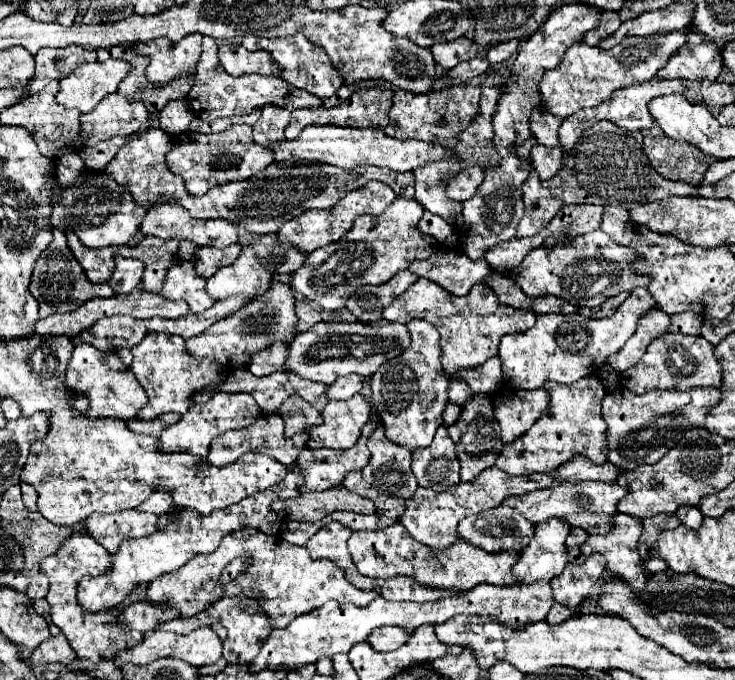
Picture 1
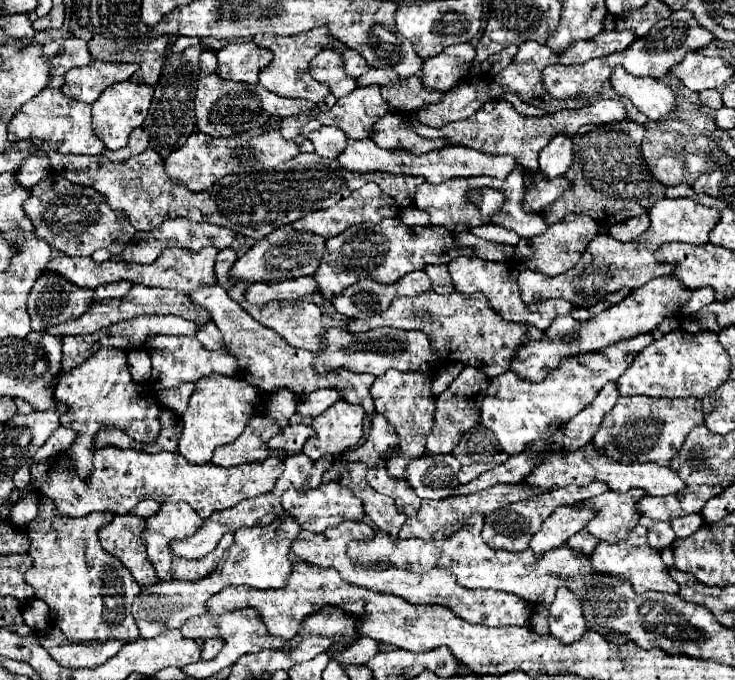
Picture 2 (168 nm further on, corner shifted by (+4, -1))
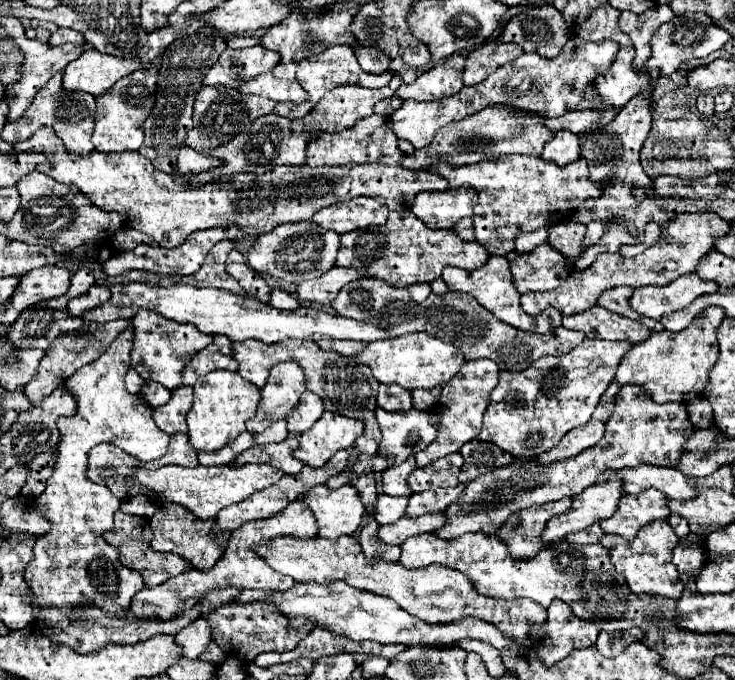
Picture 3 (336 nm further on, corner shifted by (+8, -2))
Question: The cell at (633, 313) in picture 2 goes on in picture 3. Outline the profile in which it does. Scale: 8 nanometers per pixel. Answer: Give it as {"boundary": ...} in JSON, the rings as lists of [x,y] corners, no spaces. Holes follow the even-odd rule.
{"boundary":[[[682,275],[668,287],[638,287],[632,295],[632,309],[650,319],[662,319],[670,311],[688,307],[696,297],[718,289],[716,281],[704,281],[698,275]]]}

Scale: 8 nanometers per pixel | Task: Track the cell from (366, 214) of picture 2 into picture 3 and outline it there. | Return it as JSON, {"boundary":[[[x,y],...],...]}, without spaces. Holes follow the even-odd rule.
{"boundary":[[[356,197],[346,203],[334,203],[314,213],[312,221],[324,229],[336,233],[348,233],[354,229],[366,229],[372,225],[384,225],[388,219],[388,207],[372,197]]]}

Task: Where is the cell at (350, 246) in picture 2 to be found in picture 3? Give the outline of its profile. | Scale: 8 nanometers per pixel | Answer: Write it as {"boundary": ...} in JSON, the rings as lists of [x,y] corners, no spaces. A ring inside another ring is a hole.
{"boundary":[[[392,211],[388,223],[382,227],[344,233],[336,265],[354,267],[396,287],[410,287],[416,283],[432,283],[442,275],[444,267],[460,267],[466,271],[480,269],[486,265],[488,257],[488,251],[476,241],[462,241],[450,229],[432,231],[412,211]]]}

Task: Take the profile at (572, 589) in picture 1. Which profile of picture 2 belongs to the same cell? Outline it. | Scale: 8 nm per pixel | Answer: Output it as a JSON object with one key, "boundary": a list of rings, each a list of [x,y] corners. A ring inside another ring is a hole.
{"boundary":[[[564,586],[558,588],[556,598],[550,604],[550,632],[562,642],[574,642],[584,630],[588,630],[588,626],[582,616],[580,598]]]}

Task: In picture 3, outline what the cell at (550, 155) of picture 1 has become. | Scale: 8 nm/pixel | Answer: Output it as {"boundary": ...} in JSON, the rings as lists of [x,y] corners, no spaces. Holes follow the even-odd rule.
{"boundary":[[[558,131],[552,141],[546,143],[542,159],[552,159],[554,163],[572,163],[580,157],[580,137],[572,131]]]}

